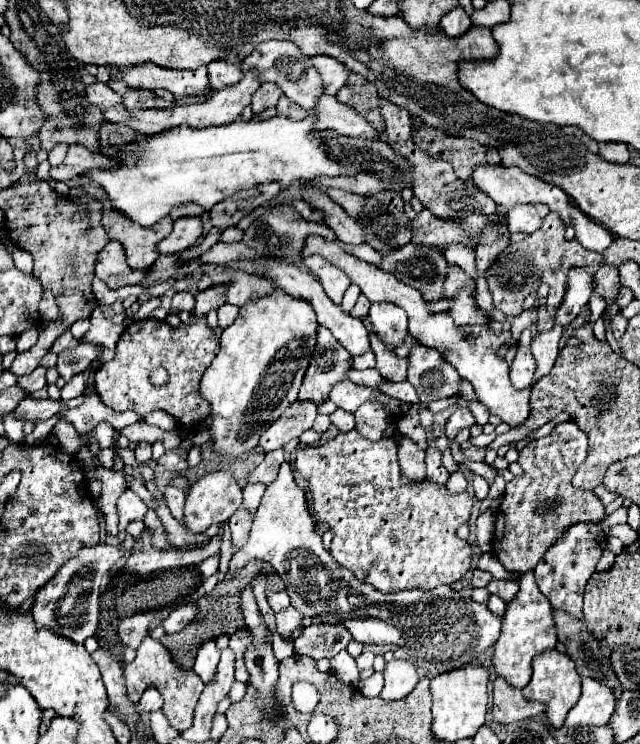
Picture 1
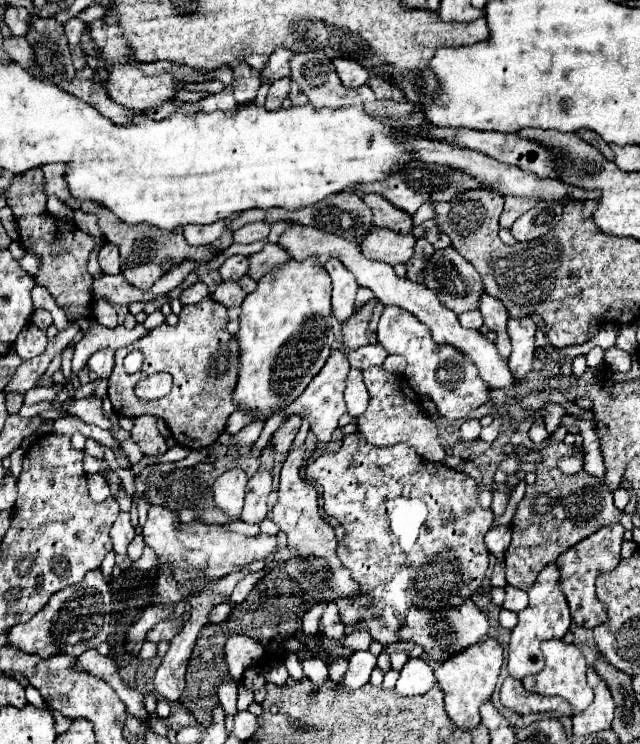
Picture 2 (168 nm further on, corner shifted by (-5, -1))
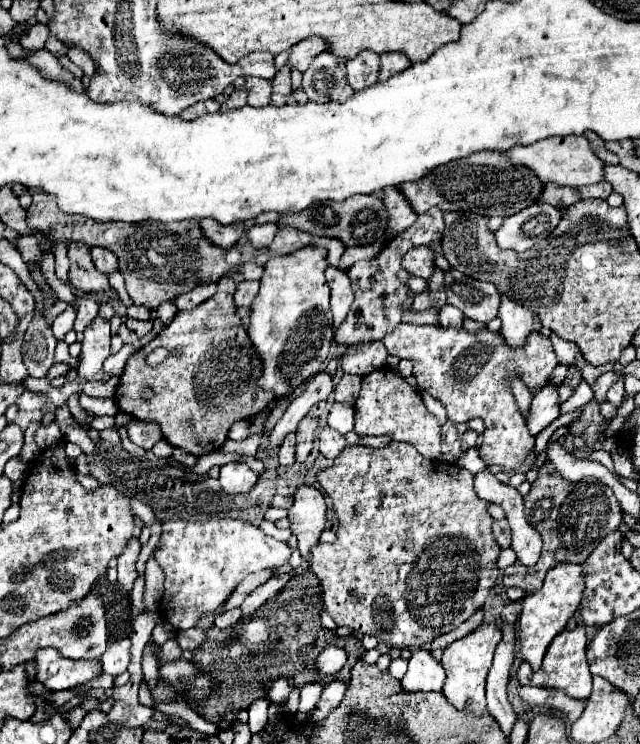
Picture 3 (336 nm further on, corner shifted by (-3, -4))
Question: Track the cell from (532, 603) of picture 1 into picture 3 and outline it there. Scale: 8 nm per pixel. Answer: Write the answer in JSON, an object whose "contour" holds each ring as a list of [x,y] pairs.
{"contour":[[[558,563],[554,569],[548,571],[542,589],[524,597],[522,613],[520,613],[518,641],[520,641],[520,651],[522,651],[524,659],[532,665],[534,671],[538,671],[538,667],[542,665],[542,657],[544,657],[548,645],[552,643],[552,639],[560,631],[566,629],[568,619],[578,611],[584,587],[586,587],[586,583],[584,583],[582,565]]]}

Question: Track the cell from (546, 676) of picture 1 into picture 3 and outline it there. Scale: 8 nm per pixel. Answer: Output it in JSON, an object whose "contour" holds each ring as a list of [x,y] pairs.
{"contour":[[[576,625],[576,629],[572,629],[572,631],[568,631],[568,629],[562,631],[562,635],[558,635],[554,639],[554,643],[550,643],[550,647],[544,655],[544,663],[538,671],[532,671],[532,667],[524,661],[518,669],[518,681],[520,681],[520,685],[562,689],[574,699],[586,699],[592,691],[592,675],[588,671],[588,661],[586,661],[586,627]]]}

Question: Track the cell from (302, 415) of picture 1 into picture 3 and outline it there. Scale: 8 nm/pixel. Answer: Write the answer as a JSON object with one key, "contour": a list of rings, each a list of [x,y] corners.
{"contour":[[[294,433],[286,435],[286,439],[278,451],[278,461],[284,467],[292,467],[296,463],[296,435]]]}

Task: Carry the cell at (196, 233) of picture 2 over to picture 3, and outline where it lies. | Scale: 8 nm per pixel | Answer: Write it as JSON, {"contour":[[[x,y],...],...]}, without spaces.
{"contour":[[[202,219],[202,231],[204,235],[218,247],[232,247],[244,233],[244,223],[238,221],[238,223],[232,223],[232,225],[220,225],[216,223],[214,219]]]}

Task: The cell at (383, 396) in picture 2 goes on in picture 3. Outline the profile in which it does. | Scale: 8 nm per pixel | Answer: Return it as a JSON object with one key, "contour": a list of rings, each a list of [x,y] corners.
{"contour":[[[382,367],[362,377],[360,397],[354,403],[354,431],[358,435],[390,435],[394,441],[406,441],[418,449],[418,453],[430,461],[440,457],[442,427],[434,415],[426,411],[422,397],[412,385],[406,383],[392,369]]]}

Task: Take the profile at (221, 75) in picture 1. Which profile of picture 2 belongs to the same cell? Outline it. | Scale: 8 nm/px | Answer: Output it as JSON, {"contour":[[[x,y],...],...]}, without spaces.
{"contour":[[[238,62],[234,68],[234,82],[232,82],[232,90],[234,90],[234,98],[238,100],[238,104],[248,104],[256,98],[256,92],[260,88],[260,76],[254,68],[250,68],[246,62]]]}

